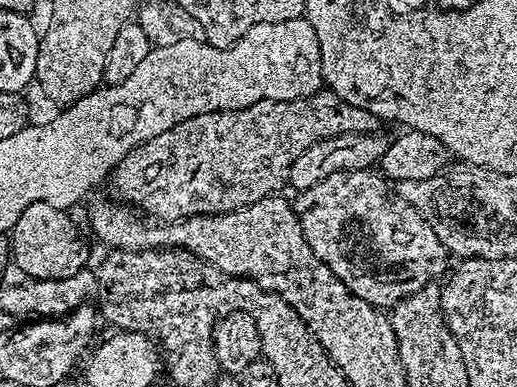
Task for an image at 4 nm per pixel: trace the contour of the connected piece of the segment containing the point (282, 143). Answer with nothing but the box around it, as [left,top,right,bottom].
[110,88,377,222]

